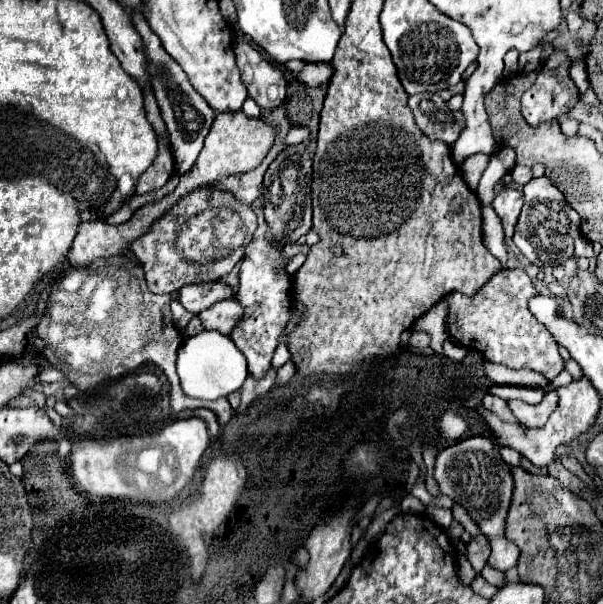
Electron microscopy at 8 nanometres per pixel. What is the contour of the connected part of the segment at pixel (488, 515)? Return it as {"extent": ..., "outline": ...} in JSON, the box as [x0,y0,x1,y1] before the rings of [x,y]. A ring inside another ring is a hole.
{"extent":[435,436,519,572],"outline":[[[473,436],[467,440],[459,440],[451,446],[443,446],[435,462],[435,480],[439,482],[441,494],[451,496],[455,502],[463,504],[473,520],[479,524],[483,534],[491,542],[491,556],[487,560],[499,572],[507,572],[519,560],[519,548],[505,538],[505,516],[511,500],[513,478],[509,466],[501,460],[499,448],[483,436]]]}

